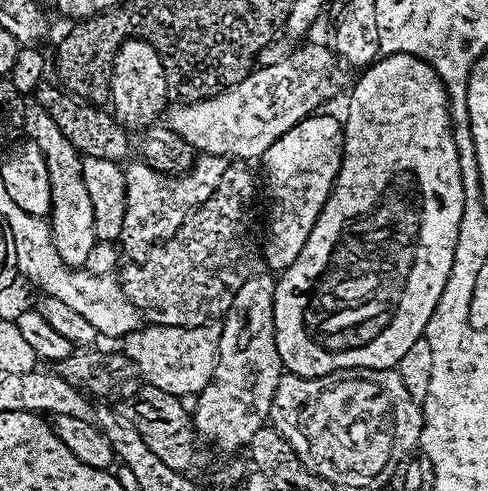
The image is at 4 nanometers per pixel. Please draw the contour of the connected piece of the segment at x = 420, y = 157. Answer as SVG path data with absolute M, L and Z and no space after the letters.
M397 53L396 55L385 55L376 58L374 63L362 68L360 75L363 76L352 85L351 96L347 99L347 116L342 116L341 119L343 129L343 160L339 166L339 172L335 178L331 195L325 201L325 205L321 209L321 213L317 217L317 221L313 225L313 229L309 233L309 237L305 241L301 253L295 258L293 265L289 265L286 271L278 276L279 284L273 287L273 294L275 296L275 340L277 341L279 356L281 357L284 368L286 368L290 374L300 375L306 379L321 377L322 375L328 375L334 371L362 369L374 373L376 371L398 368L401 357L405 357L405 353L409 353L409 349L413 349L413 345L418 339L424 338L427 326L429 325L429 317L433 317L433 309L437 305L437 301L441 301L441 289L445 289L445 281L449 279L449 269L453 267L453 249L457 245L457 229L461 225L461 209L465 205L465 197L468 194L465 188L463 188L463 167L459 164L459 151L461 151L461 147L460 144L453 141L453 137L451 136L449 111L447 109L447 94L434 69L432 69L424 59L418 59L412 55L406 55L405 53Z

